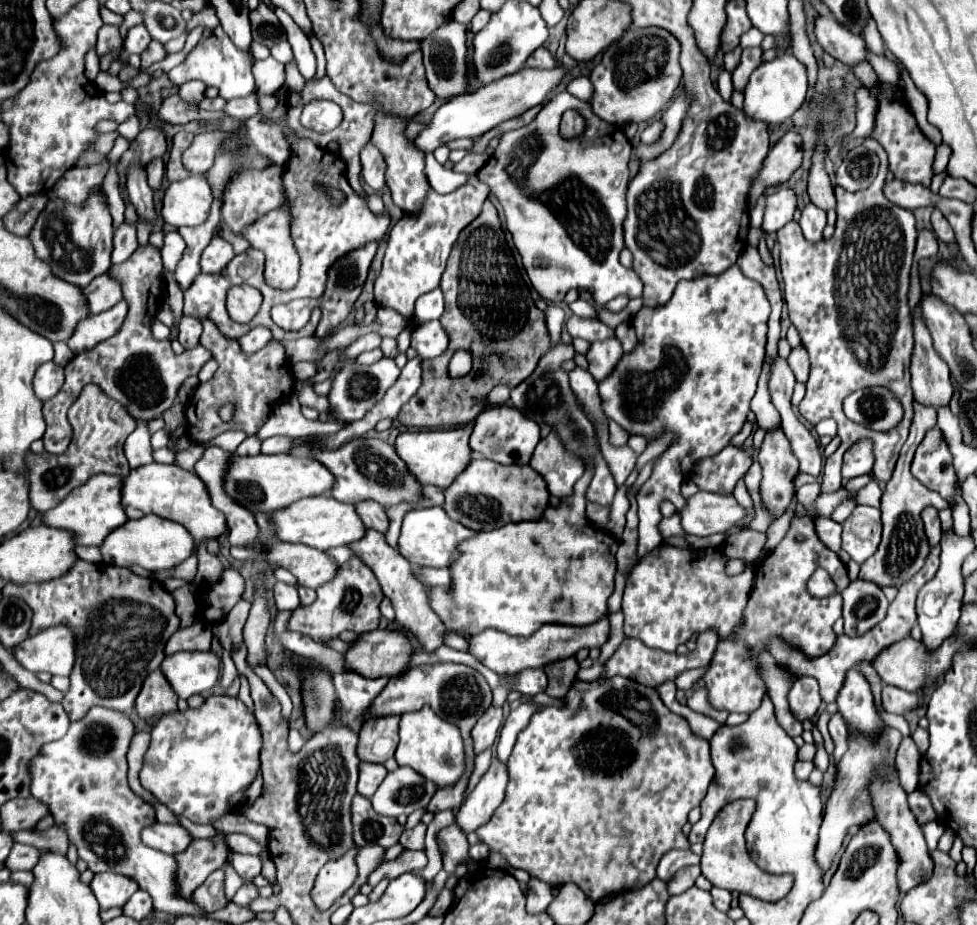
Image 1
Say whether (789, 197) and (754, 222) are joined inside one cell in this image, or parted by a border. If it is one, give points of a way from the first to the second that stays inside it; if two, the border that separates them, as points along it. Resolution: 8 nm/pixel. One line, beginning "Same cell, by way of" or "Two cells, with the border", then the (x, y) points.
Two cells, with the border (760, 228), (763, 223), (763, 215), (765, 215), (765, 199), (767, 199), (767, 194)

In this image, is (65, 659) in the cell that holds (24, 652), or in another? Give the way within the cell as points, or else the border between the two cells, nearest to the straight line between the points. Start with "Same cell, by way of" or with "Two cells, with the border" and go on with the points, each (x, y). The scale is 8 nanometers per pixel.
Same cell, by way of (42, 661)

